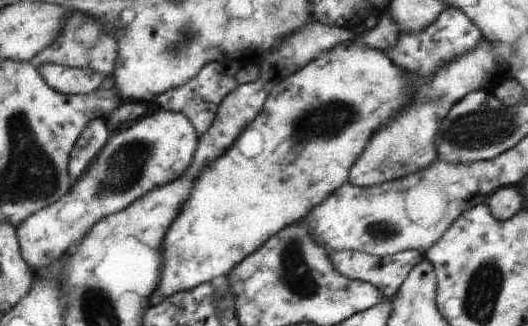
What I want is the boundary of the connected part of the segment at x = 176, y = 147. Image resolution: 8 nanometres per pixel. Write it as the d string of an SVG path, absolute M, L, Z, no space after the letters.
M161 108L152 111L124 133L115 133L104 150L92 161L92 166L72 190L58 203L28 217L18 227L19 241L26 263L35 274L46 271L78 246L92 229L103 221L128 209L136 199L148 195L156 187L183 178L191 169L199 146L195 127L182 113L168 112Z

